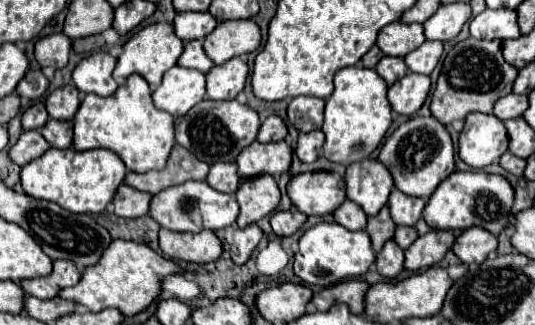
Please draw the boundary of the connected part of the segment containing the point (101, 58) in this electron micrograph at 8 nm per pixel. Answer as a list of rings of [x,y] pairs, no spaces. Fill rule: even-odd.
[[[106,52],[90,54],[74,68],[72,80],[74,80],[76,88],[84,94],[94,92],[98,96],[110,96],[118,88],[116,80],[112,78],[114,66],[116,66],[114,56],[110,56]]]

